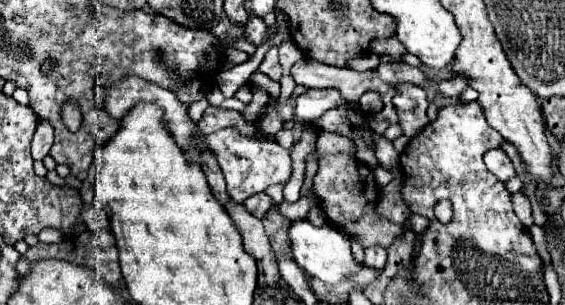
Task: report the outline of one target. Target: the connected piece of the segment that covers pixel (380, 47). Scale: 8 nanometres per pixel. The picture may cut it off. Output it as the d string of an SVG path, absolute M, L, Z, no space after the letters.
M392 36L392 38L386 38L386 40L374 40L370 44L370 52L374 52L374 54L388 54L388 56L398 58L398 56L402 56L406 52L406 48L402 48L400 40L396 40L396 36Z

